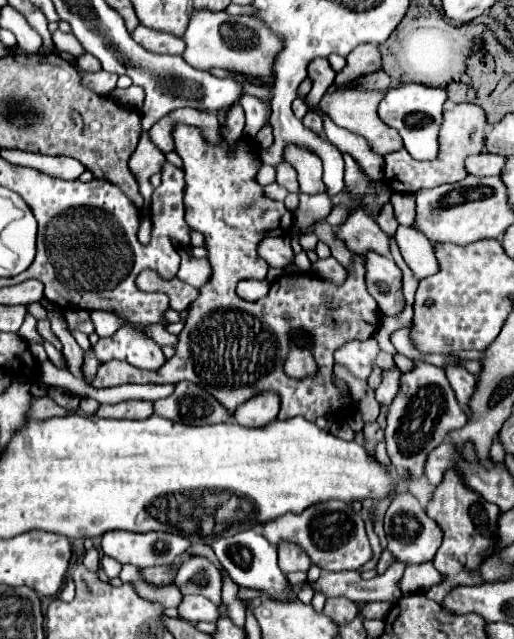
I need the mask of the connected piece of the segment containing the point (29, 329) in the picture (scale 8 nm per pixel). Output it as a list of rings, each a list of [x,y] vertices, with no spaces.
[[[27,314],[26,318],[20,328],[20,336],[24,338],[24,340],[28,340],[28,342],[35,342],[35,343],[41,343],[43,344],[44,340],[43,338],[38,334],[36,330],[37,321],[36,319],[31,315]]]

